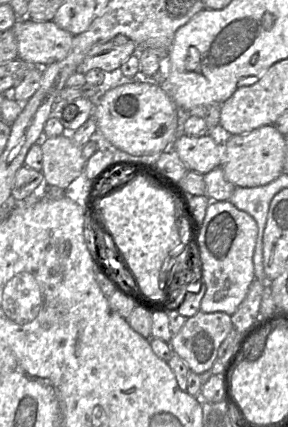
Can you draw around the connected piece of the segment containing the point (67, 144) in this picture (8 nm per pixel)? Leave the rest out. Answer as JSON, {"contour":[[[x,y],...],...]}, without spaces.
{"contour":[[[70,133],[43,137],[37,143],[42,149],[41,172],[47,186],[65,189],[84,172],[87,160],[82,155],[82,146],[72,140]]]}

